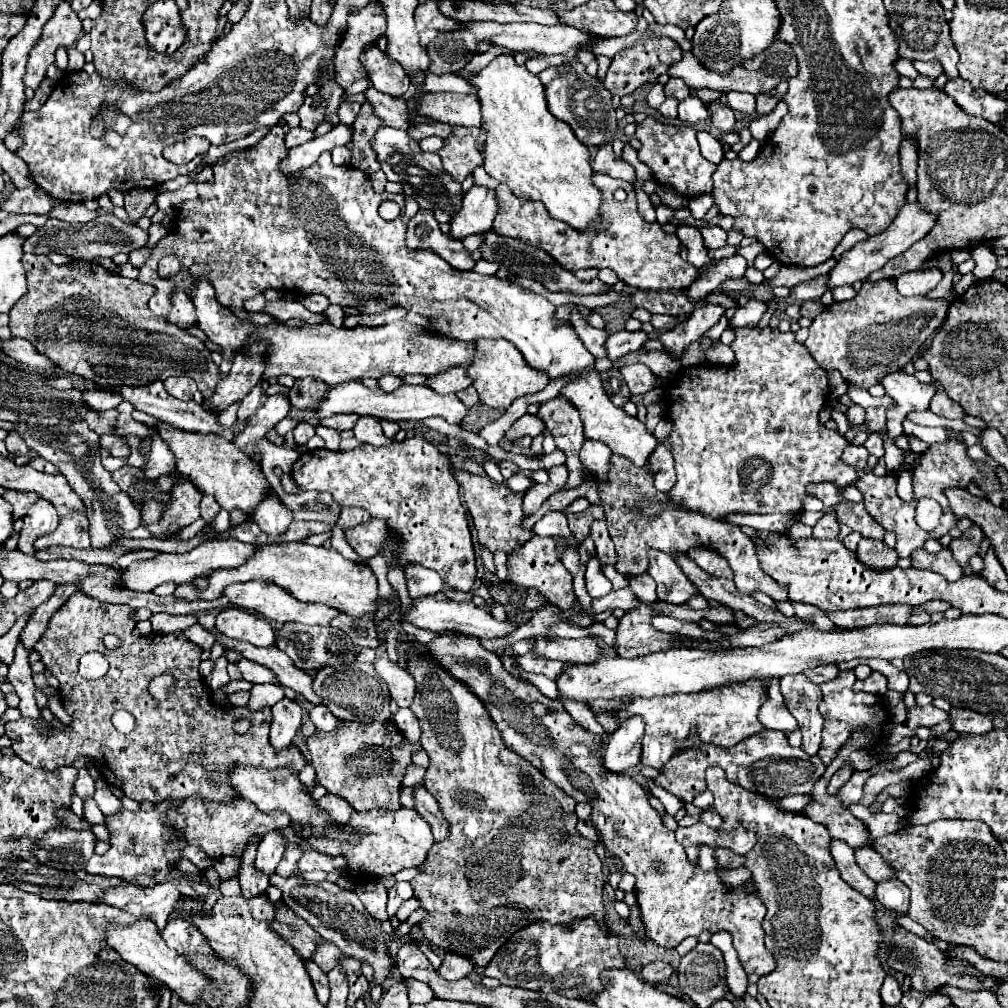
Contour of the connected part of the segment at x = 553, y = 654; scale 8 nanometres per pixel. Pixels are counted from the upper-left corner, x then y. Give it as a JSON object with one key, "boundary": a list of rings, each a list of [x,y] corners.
{"boundary":[[[537,636],[535,638],[535,654],[561,660],[567,664],[595,664],[603,658],[601,646],[593,638],[581,638],[581,640],[547,640]]]}

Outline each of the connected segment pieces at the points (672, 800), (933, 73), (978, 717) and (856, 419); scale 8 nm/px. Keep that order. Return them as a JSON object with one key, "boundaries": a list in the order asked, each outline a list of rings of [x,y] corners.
{"boundaries":[[[[649,779],[649,789],[660,800],[668,814],[674,816],[681,809],[682,802],[660,786],[655,785],[652,779]]],[[[913,60],[913,66],[917,68],[917,72],[919,74],[923,74],[923,76],[929,76],[929,78],[937,78],[941,72],[943,72],[943,68],[941,68],[941,64],[939,62],[917,62],[917,60]]],[[[953,708],[949,712],[949,720],[953,722],[953,730],[959,734],[987,734],[993,730],[993,718],[989,714],[979,714],[967,708]]],[[[853,404],[847,411],[846,417],[852,426],[860,426],[865,422],[865,410],[858,404]]]]}

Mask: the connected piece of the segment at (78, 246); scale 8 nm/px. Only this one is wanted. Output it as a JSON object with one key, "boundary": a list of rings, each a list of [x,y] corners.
{"boundary":[[[111,212],[101,214],[99,218],[87,222],[87,224],[67,224],[61,220],[47,220],[45,226],[37,228],[33,236],[25,240],[23,250],[29,254],[49,254],[49,252],[59,252],[65,256],[71,256],[73,260],[87,260],[93,262],[95,258],[113,258],[115,254],[131,254],[137,248],[147,246],[149,234],[141,230],[137,224],[127,224],[117,220]]]}

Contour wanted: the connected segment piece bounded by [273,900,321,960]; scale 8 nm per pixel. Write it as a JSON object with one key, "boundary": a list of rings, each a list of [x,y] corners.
{"boundary":[[[283,900],[277,902],[273,930],[277,934],[281,934],[305,960],[311,958],[315,944],[319,944],[319,940],[321,940],[321,936],[305,920],[301,920]]]}

